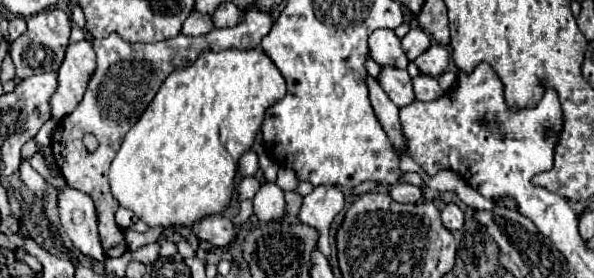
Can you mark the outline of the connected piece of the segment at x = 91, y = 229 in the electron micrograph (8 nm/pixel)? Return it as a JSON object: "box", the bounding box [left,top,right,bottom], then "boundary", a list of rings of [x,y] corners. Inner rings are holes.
{"box":[56,184,106,262],"boundary":[[[68,184],[56,188],[56,192],[62,228],[72,240],[74,248],[92,260],[104,262],[106,256],[98,238],[98,218],[92,198]]]}

